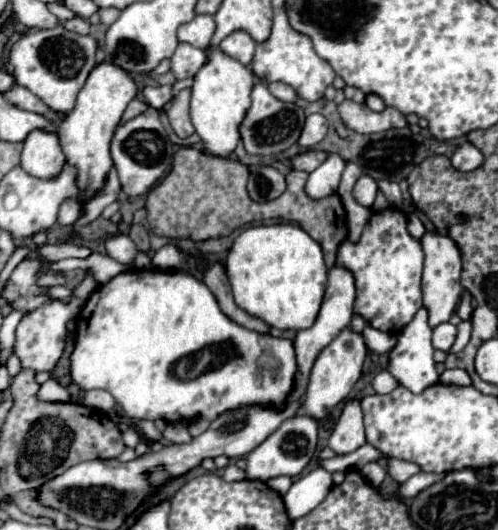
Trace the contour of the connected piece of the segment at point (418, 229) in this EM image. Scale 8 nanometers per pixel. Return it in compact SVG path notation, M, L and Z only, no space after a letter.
M413 213L413 215L409 215L407 229L409 229L409 235L411 235L413 239L421 239L421 237L425 235L425 225L421 223L421 219L419 219L415 213Z

